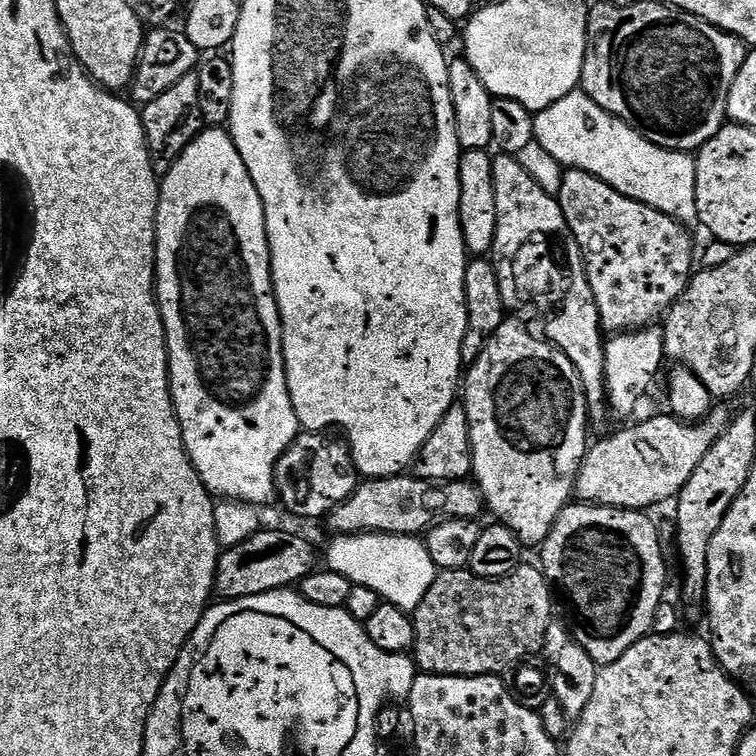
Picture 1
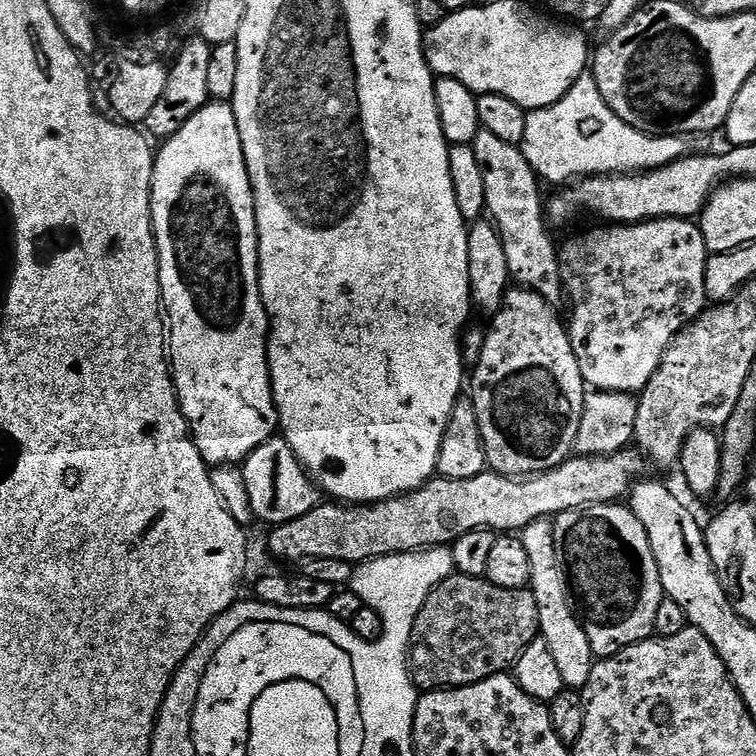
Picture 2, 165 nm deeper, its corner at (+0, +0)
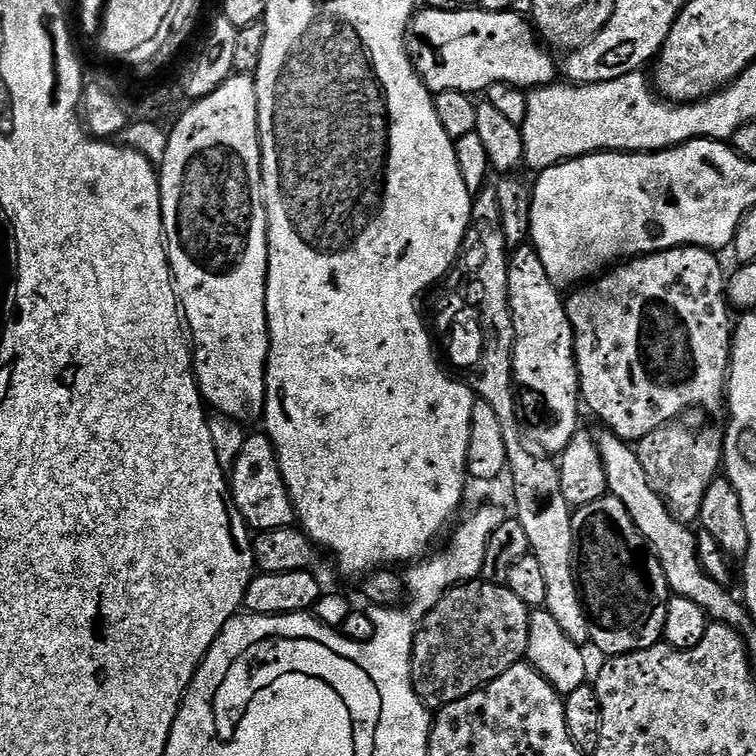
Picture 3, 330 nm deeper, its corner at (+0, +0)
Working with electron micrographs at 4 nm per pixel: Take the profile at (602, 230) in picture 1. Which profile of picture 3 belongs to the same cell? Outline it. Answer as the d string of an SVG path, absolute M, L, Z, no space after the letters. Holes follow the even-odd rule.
M671 248L665 252L651 252L648 256L637 256L627 262L621 262L611 270L595 277L591 282L577 287L576 292L566 300L572 341L576 351L576 369L580 375L580 394L583 403L601 420L603 427L612 432L619 440L635 442L646 434L658 430L664 424L670 424L681 419L683 412L691 408L705 408L712 412L723 405L726 400L726 385L728 383L728 366L732 354L733 321L728 321L730 311L729 299L726 295L726 273L720 265L715 251L706 248Z

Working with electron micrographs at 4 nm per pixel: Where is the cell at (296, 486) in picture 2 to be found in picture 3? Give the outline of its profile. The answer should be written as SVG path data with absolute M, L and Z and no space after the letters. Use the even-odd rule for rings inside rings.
M266 434L260 436L245 435L242 450L230 469L230 487L232 501L249 529L257 533L293 527L296 520L296 509L288 488L284 485L280 463L276 457L276 447Z

